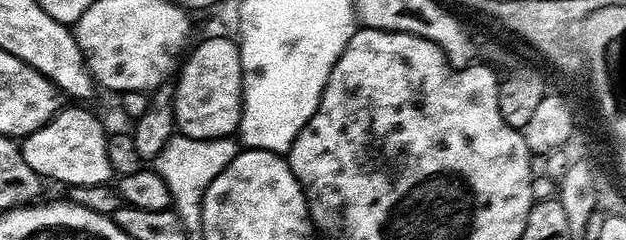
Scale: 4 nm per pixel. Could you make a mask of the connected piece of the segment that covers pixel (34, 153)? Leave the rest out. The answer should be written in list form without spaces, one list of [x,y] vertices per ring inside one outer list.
[[[63,106],[58,115],[48,121],[48,125],[21,140],[24,161],[28,161],[28,165],[32,165],[32,169],[43,180],[55,179],[58,183],[66,183],[67,188],[111,182],[114,170],[108,159],[109,138],[103,120],[82,107],[85,106]]]

